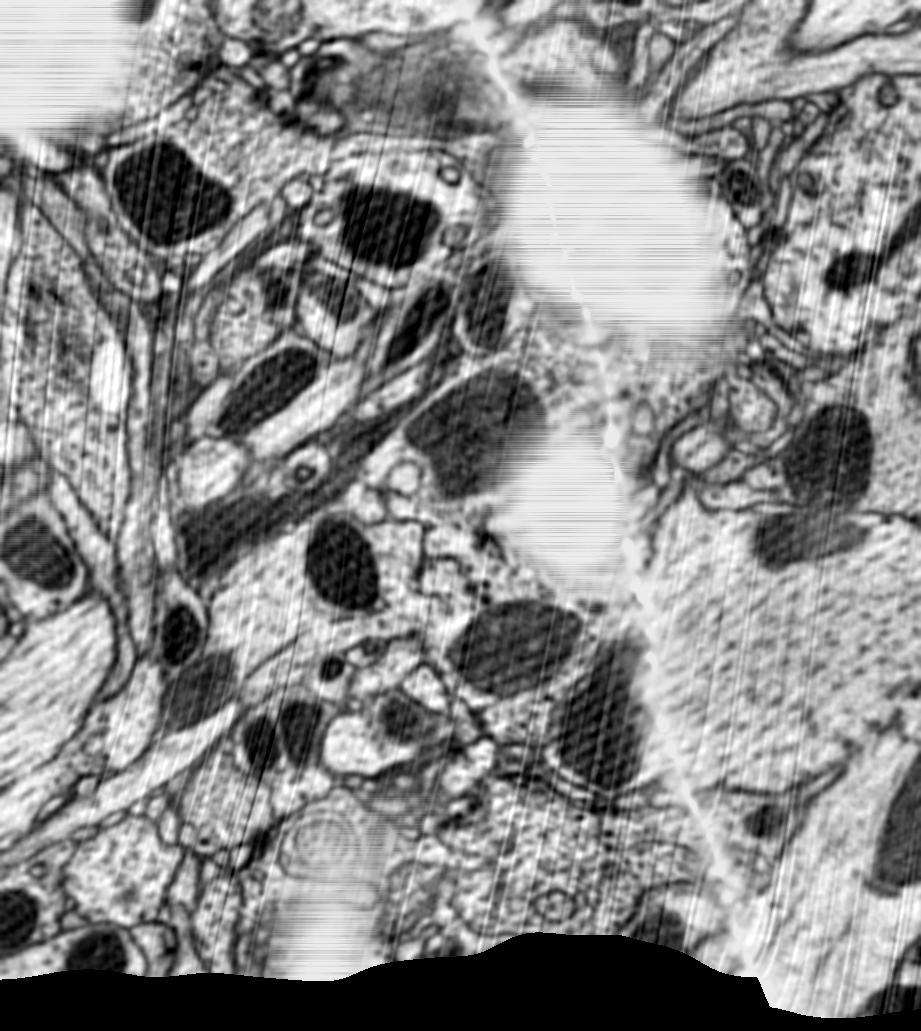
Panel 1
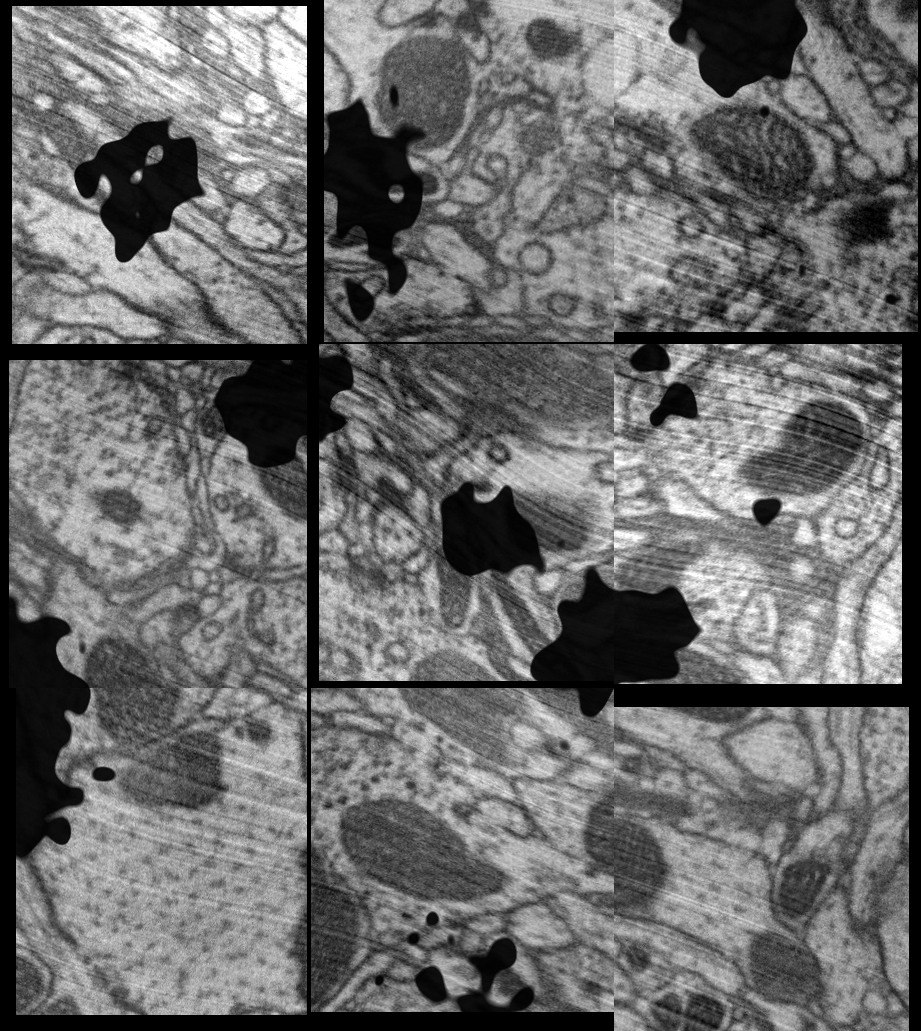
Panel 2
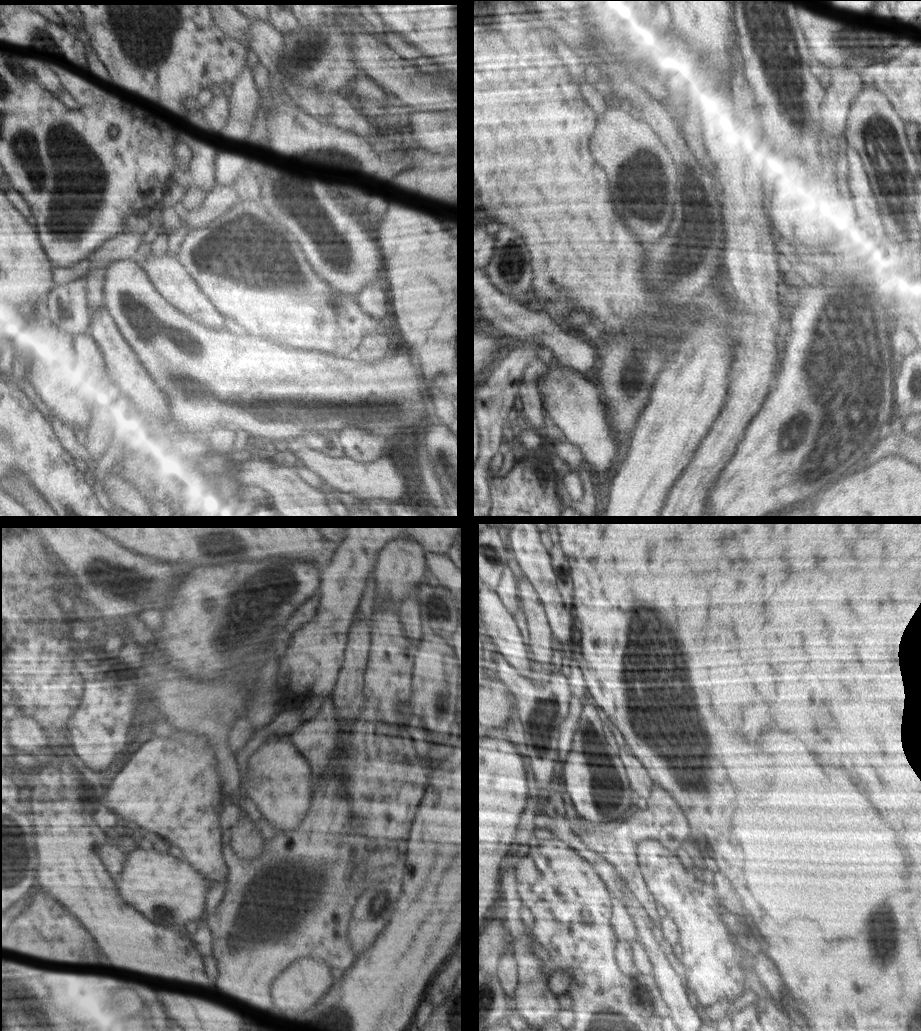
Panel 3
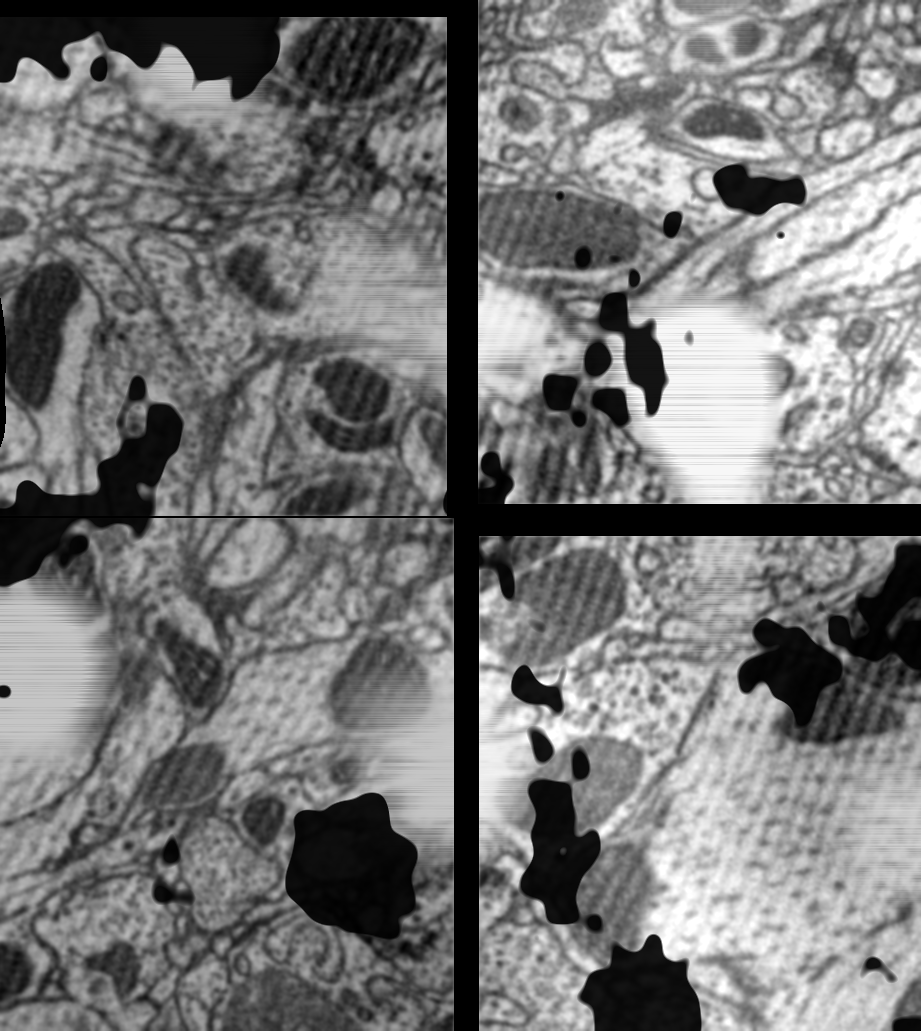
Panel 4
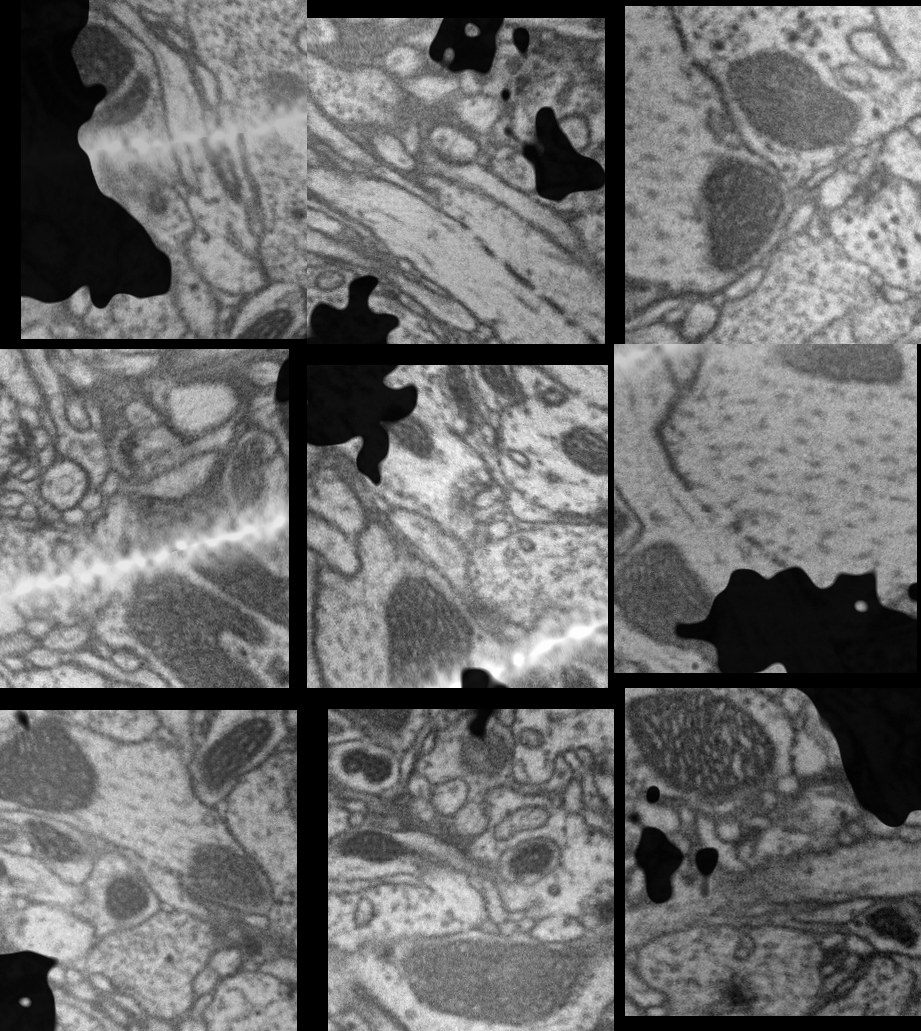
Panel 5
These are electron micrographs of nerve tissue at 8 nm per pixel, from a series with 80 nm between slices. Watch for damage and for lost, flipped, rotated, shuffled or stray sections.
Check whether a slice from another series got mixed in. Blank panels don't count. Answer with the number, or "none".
3

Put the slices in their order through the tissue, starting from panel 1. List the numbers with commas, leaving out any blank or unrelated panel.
1, 2, 4, 5

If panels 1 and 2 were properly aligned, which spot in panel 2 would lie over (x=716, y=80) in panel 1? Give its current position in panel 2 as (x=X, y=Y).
(x=243, y=313)

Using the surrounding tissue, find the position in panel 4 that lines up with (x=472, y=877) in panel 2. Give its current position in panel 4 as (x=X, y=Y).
(x=519, y=796)

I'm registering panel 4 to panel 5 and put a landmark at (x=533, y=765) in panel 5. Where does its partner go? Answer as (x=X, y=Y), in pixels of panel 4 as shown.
(x=535, y=27)

